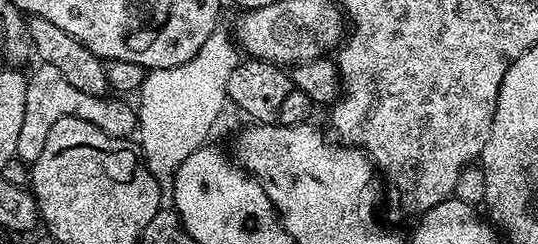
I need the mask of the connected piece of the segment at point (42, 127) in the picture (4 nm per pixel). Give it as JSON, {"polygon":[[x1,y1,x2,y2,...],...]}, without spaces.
{"polygon":[[40,63,37,68,36,72,28,75,26,114,22,116,22,130,18,133,17,159,29,165,36,163,46,145,46,133,50,133,50,125,54,125,54,121,62,121,62,117,78,117,82,121,90,121,101,127,107,135,119,139,131,140,137,134,138,115,133,104,131,107,128,101,120,97,82,93,82,89,74,89,74,85,70,85,70,81,66,81,66,77,54,69,54,65]]}

